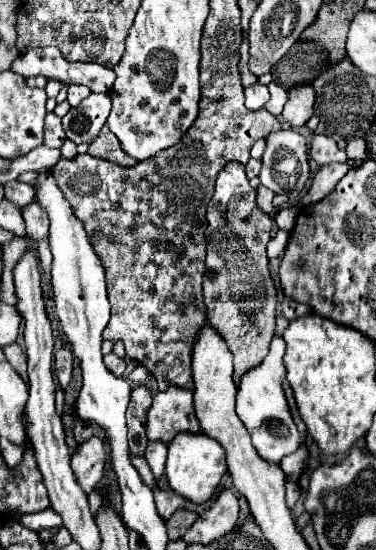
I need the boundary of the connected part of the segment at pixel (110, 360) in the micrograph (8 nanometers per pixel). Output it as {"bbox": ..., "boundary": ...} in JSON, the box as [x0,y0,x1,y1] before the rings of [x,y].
{"bbox":[105,352,125,376],"boundary":[[[115,352],[105,354],[105,366],[109,368],[109,372],[113,372],[115,376],[121,376],[125,372],[125,360],[119,358]]]}

